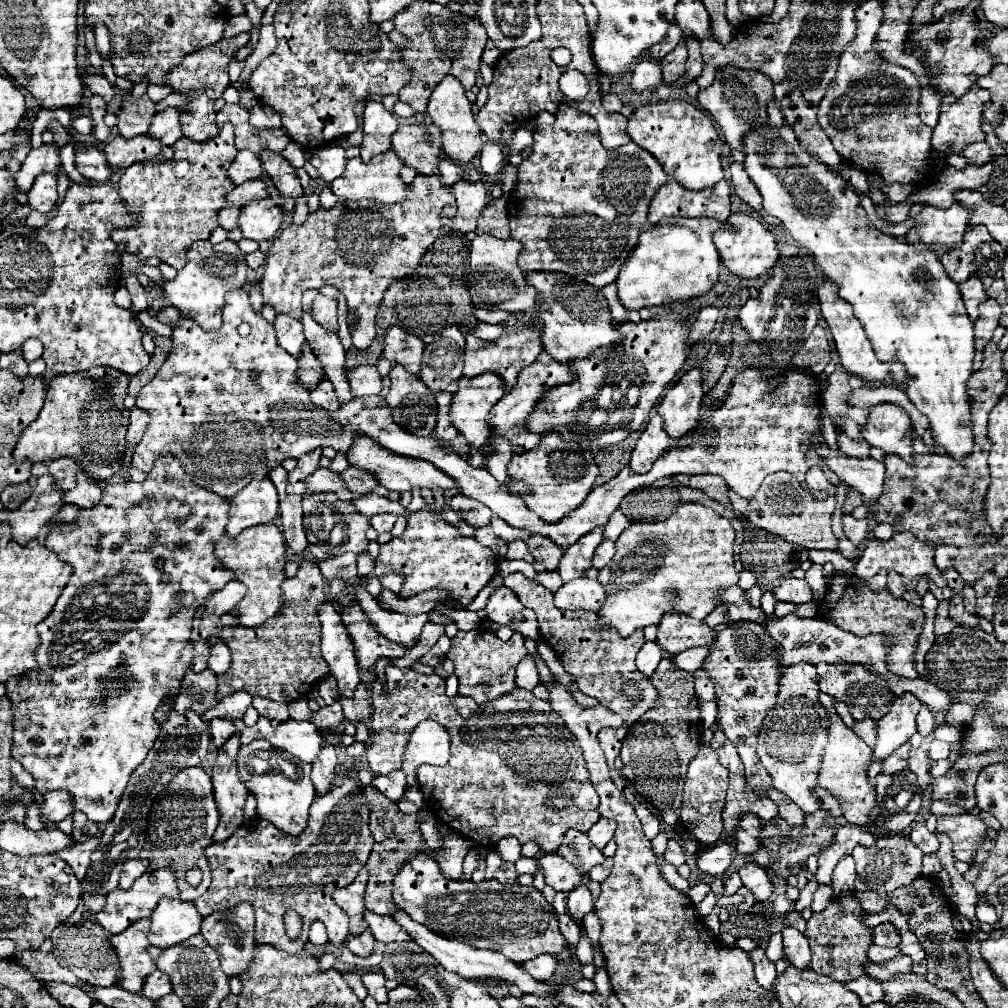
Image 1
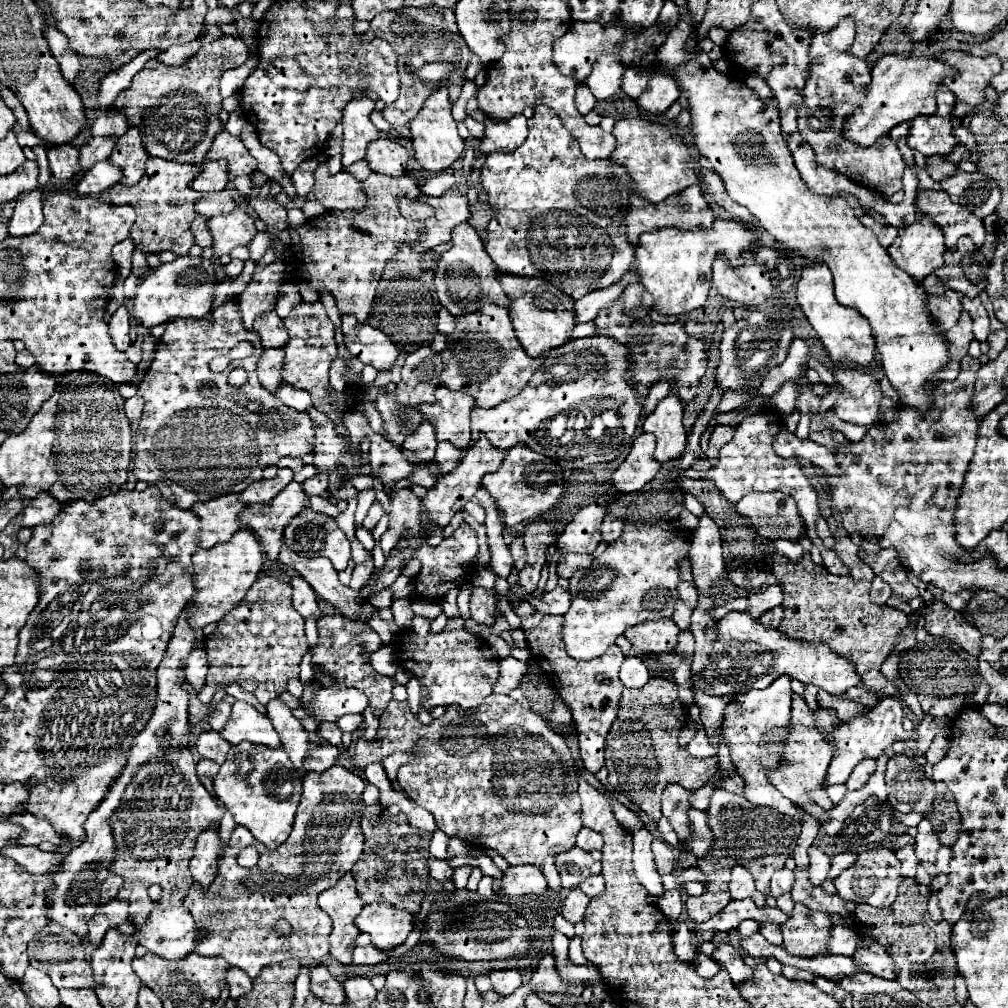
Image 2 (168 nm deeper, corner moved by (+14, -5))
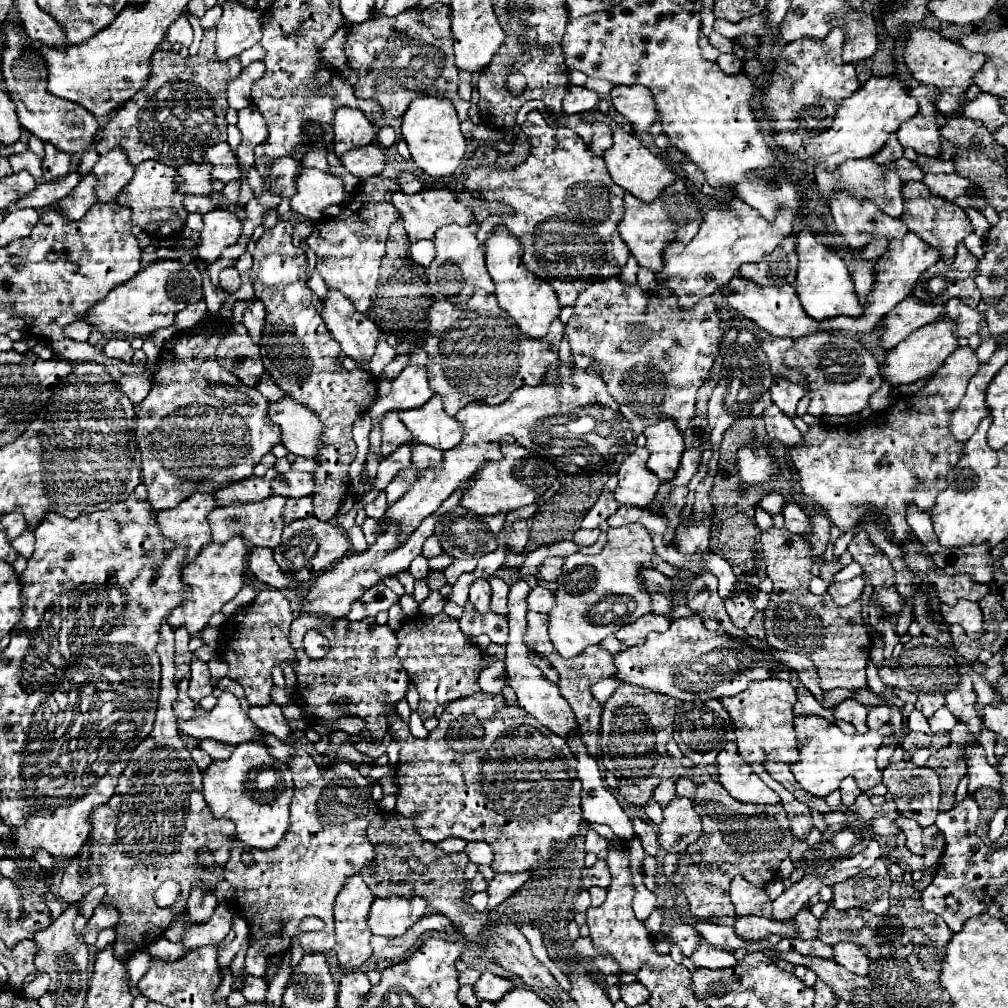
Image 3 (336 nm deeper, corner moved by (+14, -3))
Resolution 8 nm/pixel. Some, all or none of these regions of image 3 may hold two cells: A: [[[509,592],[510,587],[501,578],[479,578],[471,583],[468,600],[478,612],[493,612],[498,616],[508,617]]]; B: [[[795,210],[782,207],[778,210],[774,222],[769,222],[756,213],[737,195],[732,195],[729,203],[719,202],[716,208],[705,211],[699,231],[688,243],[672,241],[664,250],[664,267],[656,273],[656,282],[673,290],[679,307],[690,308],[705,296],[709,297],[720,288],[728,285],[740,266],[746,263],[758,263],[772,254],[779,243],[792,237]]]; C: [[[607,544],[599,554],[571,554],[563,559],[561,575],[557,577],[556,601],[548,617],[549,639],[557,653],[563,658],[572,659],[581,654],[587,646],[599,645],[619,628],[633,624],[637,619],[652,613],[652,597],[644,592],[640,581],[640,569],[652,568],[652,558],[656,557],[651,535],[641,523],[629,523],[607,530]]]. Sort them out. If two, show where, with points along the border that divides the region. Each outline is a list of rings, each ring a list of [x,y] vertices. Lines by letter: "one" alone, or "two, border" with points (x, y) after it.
A: two, border (488, 580), (491, 589), (488, 604), (490, 611)
B: one
C: one

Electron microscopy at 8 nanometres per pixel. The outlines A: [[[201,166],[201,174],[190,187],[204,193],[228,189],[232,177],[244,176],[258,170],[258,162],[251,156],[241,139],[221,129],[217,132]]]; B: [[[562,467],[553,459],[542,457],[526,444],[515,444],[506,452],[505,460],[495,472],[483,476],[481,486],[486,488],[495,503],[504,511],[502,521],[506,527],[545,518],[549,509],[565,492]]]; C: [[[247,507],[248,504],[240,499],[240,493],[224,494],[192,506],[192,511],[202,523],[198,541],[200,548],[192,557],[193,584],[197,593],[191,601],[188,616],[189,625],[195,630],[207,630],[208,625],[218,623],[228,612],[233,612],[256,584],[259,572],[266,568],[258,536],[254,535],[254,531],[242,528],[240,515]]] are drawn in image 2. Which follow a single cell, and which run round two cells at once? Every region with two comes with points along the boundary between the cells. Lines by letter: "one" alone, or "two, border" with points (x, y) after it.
A: two, border (204, 161), (222, 158), (227, 164), (227, 171), (231, 177)
B: one
C: two, border (242, 529), (235, 531), (224, 543), (218, 543), (208, 548), (200, 548)

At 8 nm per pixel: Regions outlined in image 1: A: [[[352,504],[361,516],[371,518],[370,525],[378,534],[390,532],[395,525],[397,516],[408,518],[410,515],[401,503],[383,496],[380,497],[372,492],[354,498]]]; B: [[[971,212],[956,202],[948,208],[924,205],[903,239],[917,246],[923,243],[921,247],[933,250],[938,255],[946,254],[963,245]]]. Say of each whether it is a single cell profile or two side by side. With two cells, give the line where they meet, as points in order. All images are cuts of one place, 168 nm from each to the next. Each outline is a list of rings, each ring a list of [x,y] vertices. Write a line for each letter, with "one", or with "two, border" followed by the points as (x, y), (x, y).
A: two, border (396, 516), (391, 512), (380, 512), (370, 517)
B: one

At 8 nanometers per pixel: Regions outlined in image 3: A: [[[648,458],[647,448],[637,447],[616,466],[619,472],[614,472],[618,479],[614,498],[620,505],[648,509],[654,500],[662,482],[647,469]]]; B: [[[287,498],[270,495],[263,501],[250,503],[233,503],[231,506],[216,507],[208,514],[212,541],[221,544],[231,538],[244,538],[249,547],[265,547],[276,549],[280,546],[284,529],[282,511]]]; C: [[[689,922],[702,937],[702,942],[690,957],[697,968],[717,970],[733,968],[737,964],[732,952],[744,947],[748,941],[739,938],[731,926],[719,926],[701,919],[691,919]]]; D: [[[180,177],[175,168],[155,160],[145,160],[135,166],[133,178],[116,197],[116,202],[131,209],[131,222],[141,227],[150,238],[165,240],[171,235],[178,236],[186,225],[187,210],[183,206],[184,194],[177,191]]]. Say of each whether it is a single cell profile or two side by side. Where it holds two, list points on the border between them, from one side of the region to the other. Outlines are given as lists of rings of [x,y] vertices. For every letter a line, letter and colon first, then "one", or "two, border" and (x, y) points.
A: one
B: one
C: two, border (702, 941), (705, 940), (714, 946), (726, 948), (731, 953)
D: one

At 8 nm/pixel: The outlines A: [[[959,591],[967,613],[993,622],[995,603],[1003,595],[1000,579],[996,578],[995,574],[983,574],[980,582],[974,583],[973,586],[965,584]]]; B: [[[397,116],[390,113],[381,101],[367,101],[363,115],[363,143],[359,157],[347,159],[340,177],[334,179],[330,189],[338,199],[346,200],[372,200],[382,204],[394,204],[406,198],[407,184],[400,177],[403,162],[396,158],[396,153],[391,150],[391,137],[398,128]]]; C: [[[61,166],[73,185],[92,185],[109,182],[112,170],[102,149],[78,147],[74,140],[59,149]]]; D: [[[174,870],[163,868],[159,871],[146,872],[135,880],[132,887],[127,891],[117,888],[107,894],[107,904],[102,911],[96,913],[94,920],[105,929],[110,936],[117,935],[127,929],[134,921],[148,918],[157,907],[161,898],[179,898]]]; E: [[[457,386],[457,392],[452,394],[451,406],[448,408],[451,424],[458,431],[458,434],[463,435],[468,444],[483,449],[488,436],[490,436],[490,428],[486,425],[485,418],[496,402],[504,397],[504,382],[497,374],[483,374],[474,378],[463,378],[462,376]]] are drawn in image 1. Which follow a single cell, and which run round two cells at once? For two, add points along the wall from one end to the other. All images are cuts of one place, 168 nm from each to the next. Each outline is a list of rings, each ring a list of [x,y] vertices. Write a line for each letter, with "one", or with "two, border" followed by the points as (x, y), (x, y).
A: two, border (973, 586), (975, 600), (976, 614)
B: two, border (390, 150), (375, 155), (367, 162), (364, 162), (360, 156)
C: two, border (77, 146), (73, 165), (86, 179), (93, 182)
D: one
E: one

